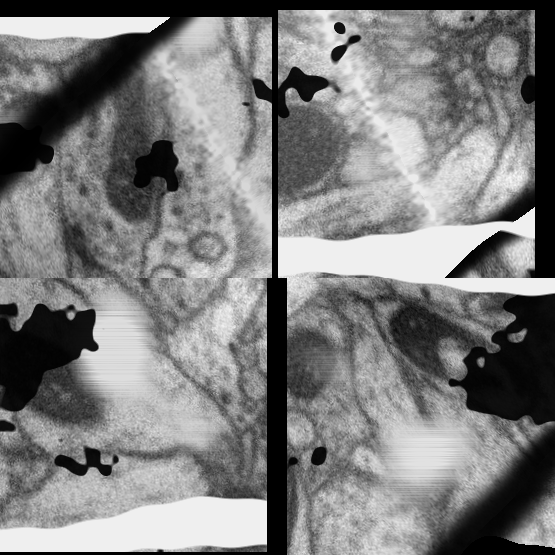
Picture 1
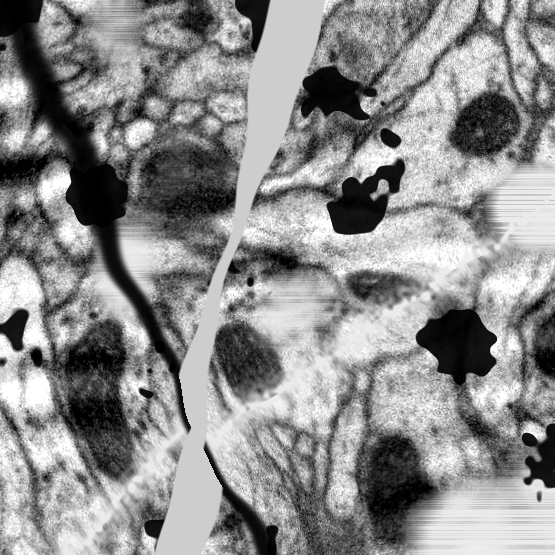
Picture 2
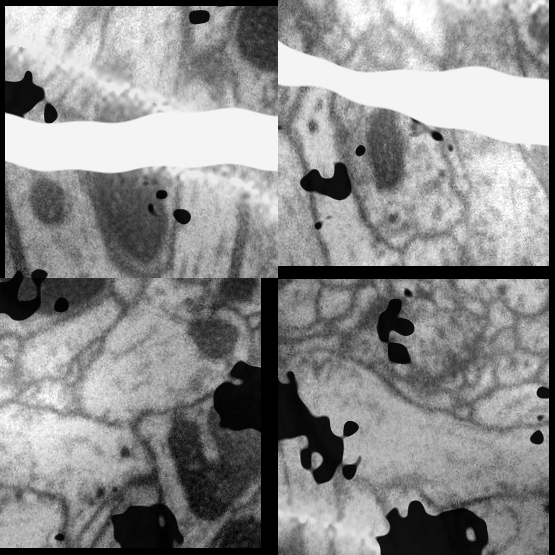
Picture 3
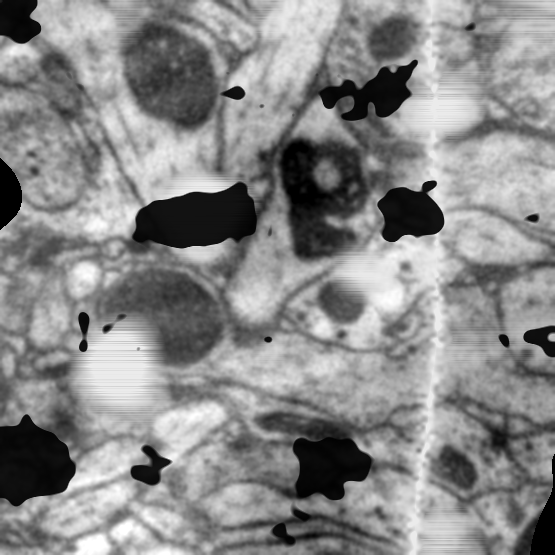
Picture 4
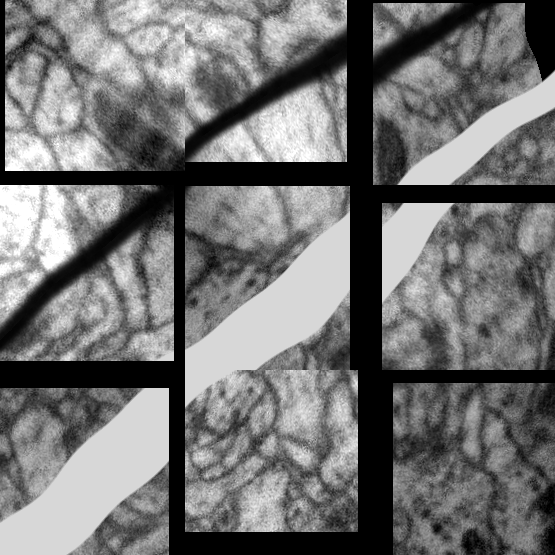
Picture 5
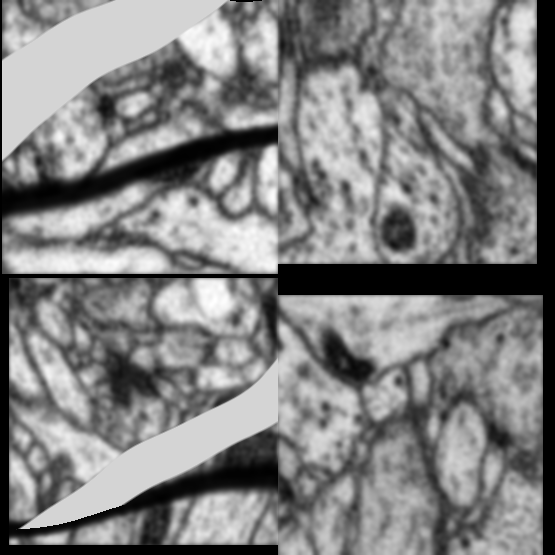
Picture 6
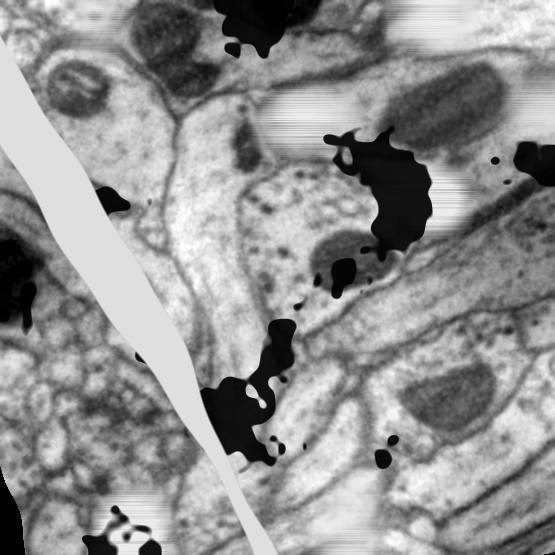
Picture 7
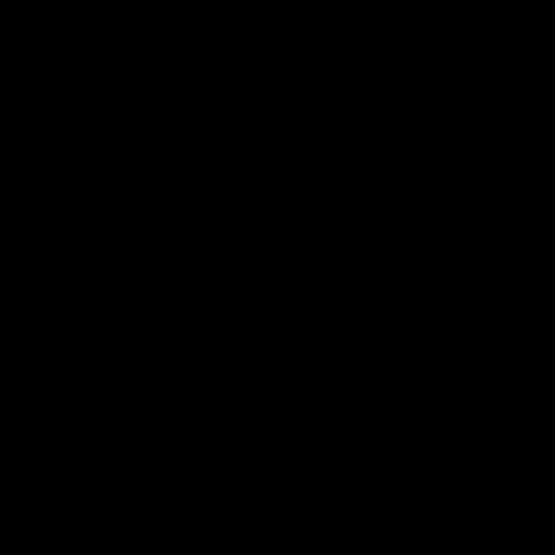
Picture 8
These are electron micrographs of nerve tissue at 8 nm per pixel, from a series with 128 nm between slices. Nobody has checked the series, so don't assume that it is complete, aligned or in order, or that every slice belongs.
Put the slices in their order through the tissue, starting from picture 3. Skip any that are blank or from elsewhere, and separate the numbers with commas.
3, 7, 2, 1, 4, 6, 5

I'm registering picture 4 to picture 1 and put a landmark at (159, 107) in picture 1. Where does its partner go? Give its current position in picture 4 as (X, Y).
(375, 481)

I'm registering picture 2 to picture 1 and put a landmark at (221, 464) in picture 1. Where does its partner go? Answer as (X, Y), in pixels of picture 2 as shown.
(316, 237)

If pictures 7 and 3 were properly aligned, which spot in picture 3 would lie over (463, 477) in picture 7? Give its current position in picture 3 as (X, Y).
(316, 120)

